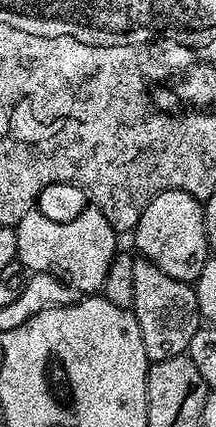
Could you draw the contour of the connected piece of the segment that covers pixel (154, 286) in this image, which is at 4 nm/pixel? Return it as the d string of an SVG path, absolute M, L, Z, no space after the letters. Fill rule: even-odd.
M138 257L132 265L132 293L136 297L132 310L140 325L140 337L144 337L147 360L159 363L168 361L168 357L187 354L192 337L196 337L200 326L193 286L176 277L168 277L164 269L156 269L156 265Z

